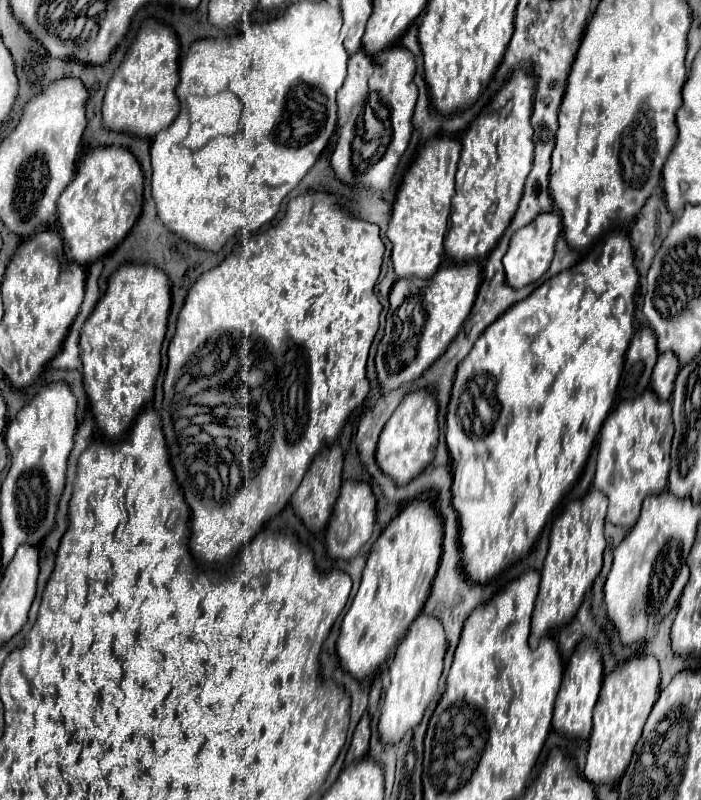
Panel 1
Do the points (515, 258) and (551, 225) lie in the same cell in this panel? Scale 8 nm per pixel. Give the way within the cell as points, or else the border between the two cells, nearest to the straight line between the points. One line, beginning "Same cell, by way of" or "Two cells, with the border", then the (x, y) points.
Same cell, by way of (516, 249), (532, 244), (543, 226)

